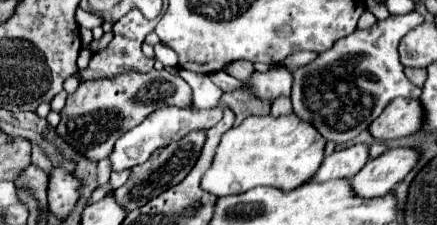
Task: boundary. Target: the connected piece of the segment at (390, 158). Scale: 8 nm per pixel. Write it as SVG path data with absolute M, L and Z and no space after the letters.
M394 147L384 155L370 159L364 169L350 181L354 193L362 197L378 197L390 193L394 185L400 185L404 177L416 167L418 159L418 147Z

